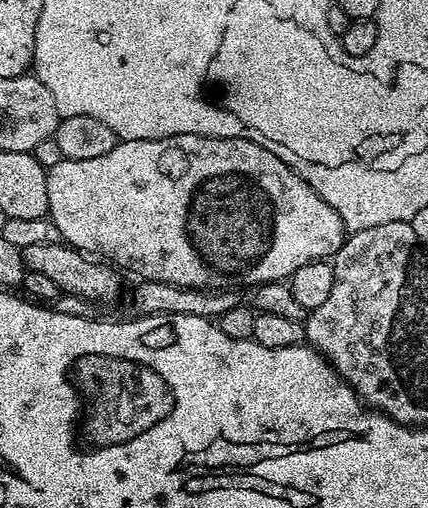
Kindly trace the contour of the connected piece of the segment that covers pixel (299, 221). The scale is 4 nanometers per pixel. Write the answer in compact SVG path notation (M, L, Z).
M182 135L165 139L129 139L117 142L110 153L102 157L90 157L90 161L74 161L63 159L58 165L47 168L46 197L48 198L47 218L51 219L58 229L61 240L77 251L95 253L117 268L129 267L141 280L162 281L179 287L189 287L199 291L218 291L221 289L255 289L263 283L279 283L287 280L294 269L302 269L302 265L310 265L310 261L327 260L335 256L336 250L342 246L346 238L344 222L318 193L297 173L286 161L266 149L253 139L238 137L218 137Z

